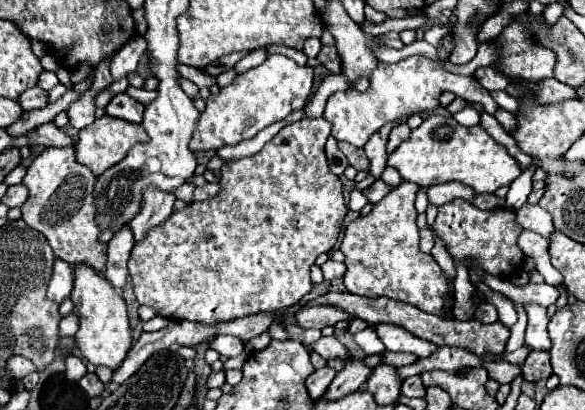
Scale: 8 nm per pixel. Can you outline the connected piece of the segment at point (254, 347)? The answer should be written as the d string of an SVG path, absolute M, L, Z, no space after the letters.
M263 333L263 335L259 335L259 337L255 337L255 339L251 339L247 345L245 345L245 351L247 353L253 353L253 351L261 351L263 347L267 347L267 343L271 341L271 337L267 335L267 333Z

